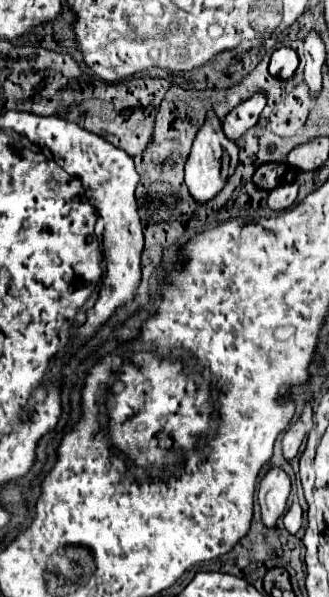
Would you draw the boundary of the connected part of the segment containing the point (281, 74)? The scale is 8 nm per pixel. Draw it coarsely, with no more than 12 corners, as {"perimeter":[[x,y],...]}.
{"perimeter":[[291,47],[271,55],[269,73],[289,81],[299,67]]}

